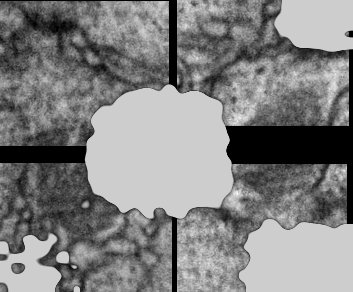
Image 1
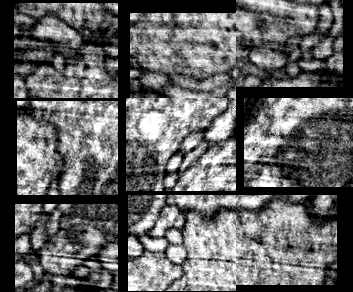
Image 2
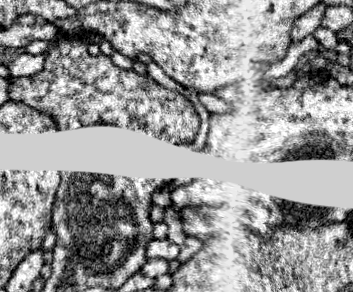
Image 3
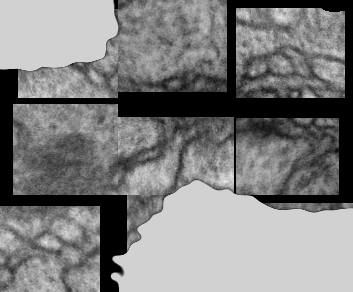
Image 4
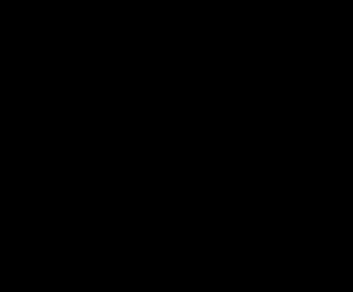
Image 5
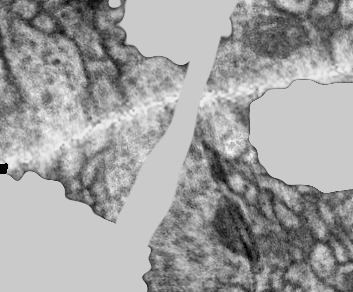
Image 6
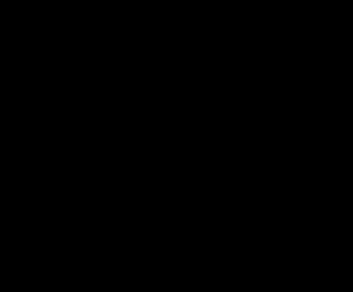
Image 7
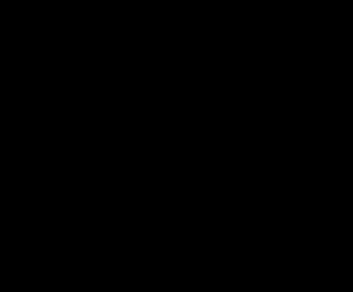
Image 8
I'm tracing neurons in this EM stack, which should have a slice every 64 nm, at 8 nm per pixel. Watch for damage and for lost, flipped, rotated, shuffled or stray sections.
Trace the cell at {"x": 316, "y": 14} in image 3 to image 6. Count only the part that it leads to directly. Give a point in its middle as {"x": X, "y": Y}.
{"x": 43, "y": 20}

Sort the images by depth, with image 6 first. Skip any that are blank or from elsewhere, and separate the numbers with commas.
6, 4, 3, 1, 2

